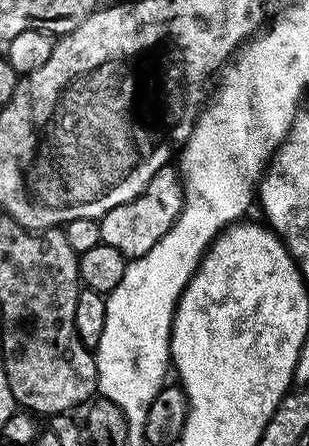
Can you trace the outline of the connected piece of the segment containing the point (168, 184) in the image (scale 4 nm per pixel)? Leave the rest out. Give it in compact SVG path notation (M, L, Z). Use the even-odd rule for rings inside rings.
M175 166L163 167L158 169L158 173L154 173L150 185L146 185L144 192L134 197L134 201L126 201L126 205L118 205L100 218L100 241L118 249L118 253L122 253L125 260L137 259L150 253L150 249L154 249L154 245L158 245L158 241L166 237L183 208L183 178Z

